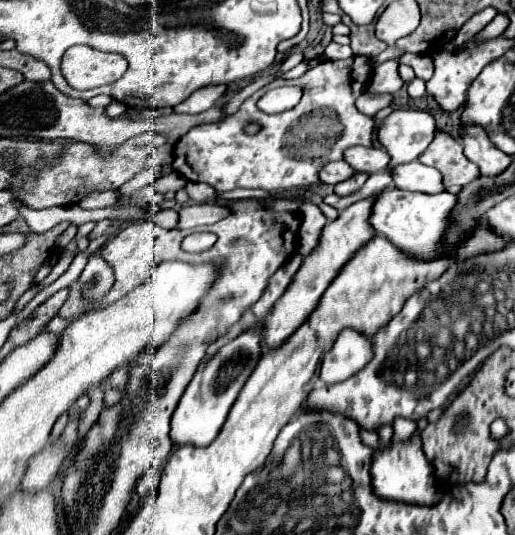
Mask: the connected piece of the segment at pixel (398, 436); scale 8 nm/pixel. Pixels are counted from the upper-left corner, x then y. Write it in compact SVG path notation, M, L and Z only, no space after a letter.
M396 417L392 423L393 431L393 445L383 447L381 451L375 451L373 455L373 465L371 465L371 477L373 477L373 487L375 493L383 499L395 499L395 501L405 501L405 503L415 503L415 505L435 505L441 501L443 493L435 487L435 477L433 477L433 465L427 461L423 449L419 445L415 445L415 421L411 419Z

